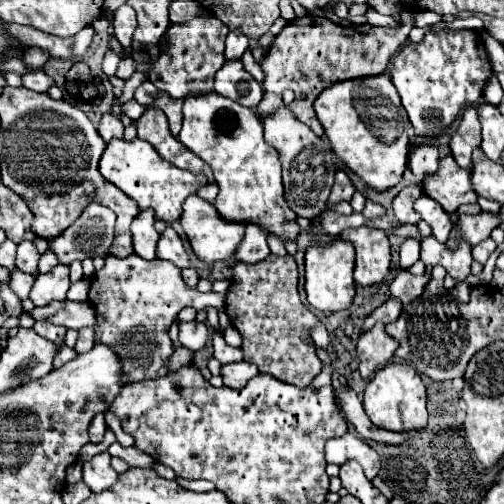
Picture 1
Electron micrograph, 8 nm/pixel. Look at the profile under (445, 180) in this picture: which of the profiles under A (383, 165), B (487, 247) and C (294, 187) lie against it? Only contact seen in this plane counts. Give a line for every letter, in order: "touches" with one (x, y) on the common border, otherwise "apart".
A: apart
B: apart
C: apart

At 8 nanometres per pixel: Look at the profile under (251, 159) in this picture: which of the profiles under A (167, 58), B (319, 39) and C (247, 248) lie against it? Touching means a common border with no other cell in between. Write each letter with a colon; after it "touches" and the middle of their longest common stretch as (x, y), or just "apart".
A: touches (197, 94)
B: touches (257, 114)
C: touches (258, 226)

